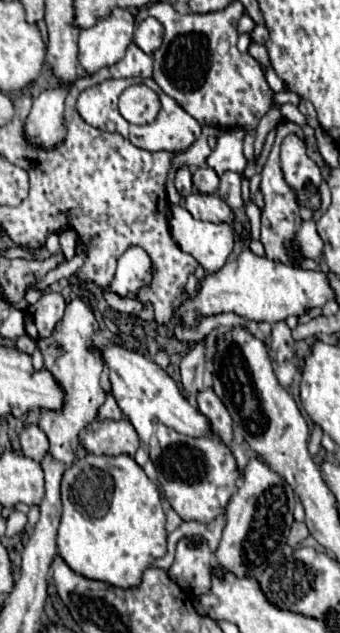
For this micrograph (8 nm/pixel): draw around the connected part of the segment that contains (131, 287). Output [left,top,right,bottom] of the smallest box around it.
[110,246,152,298]

